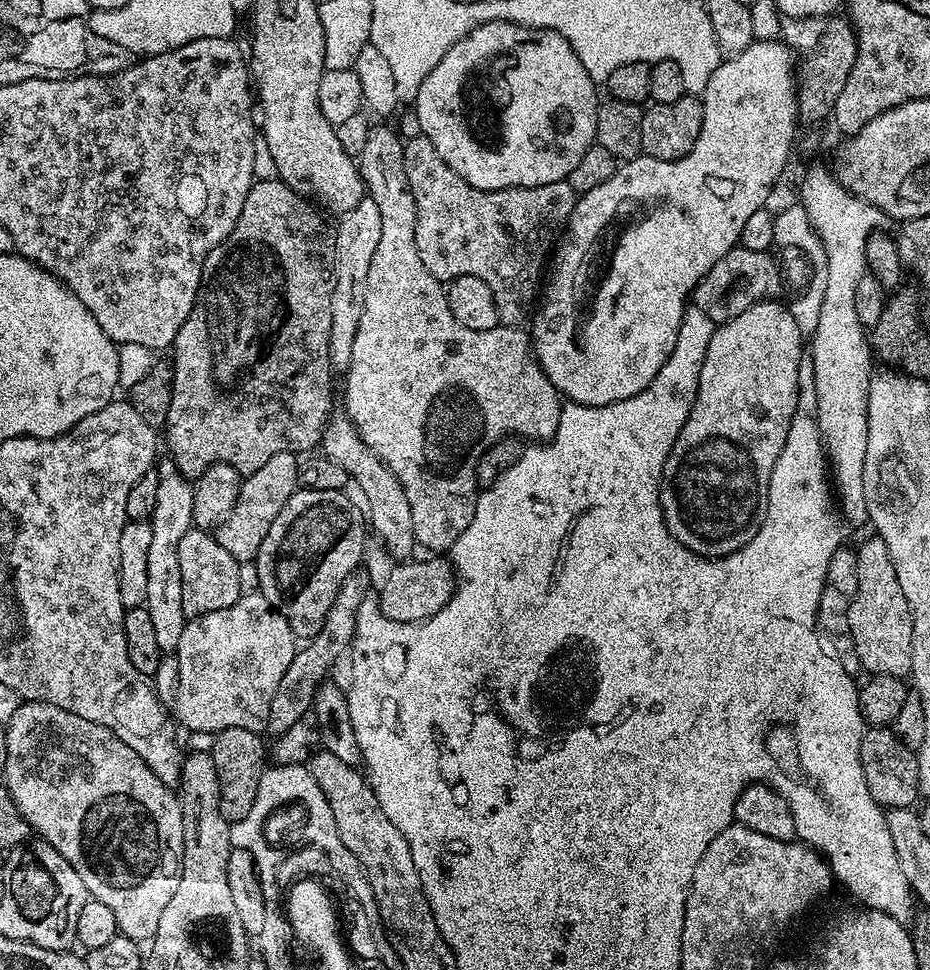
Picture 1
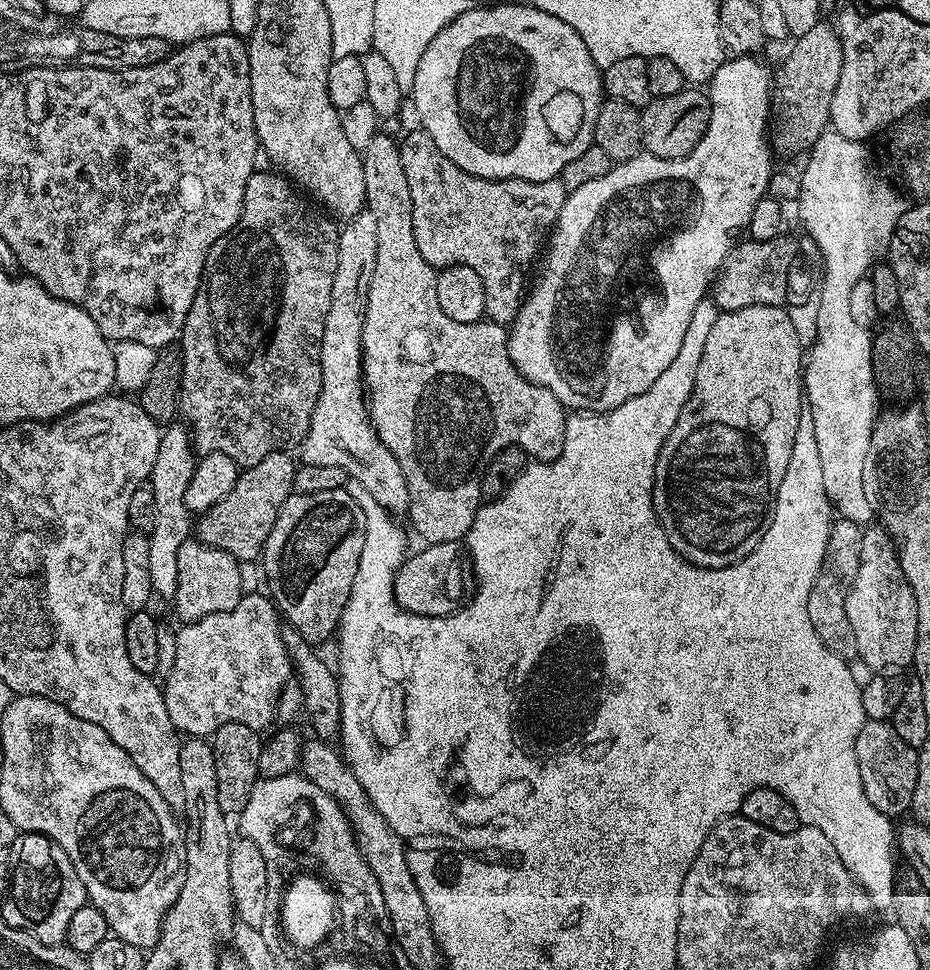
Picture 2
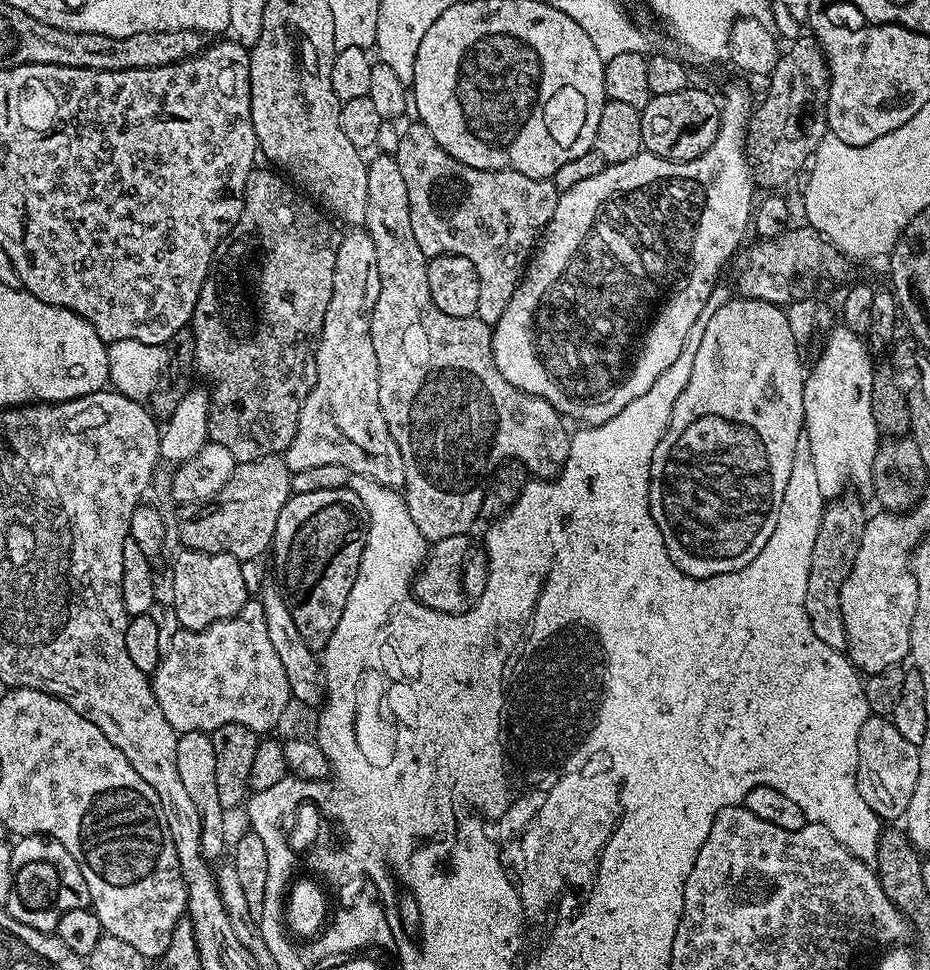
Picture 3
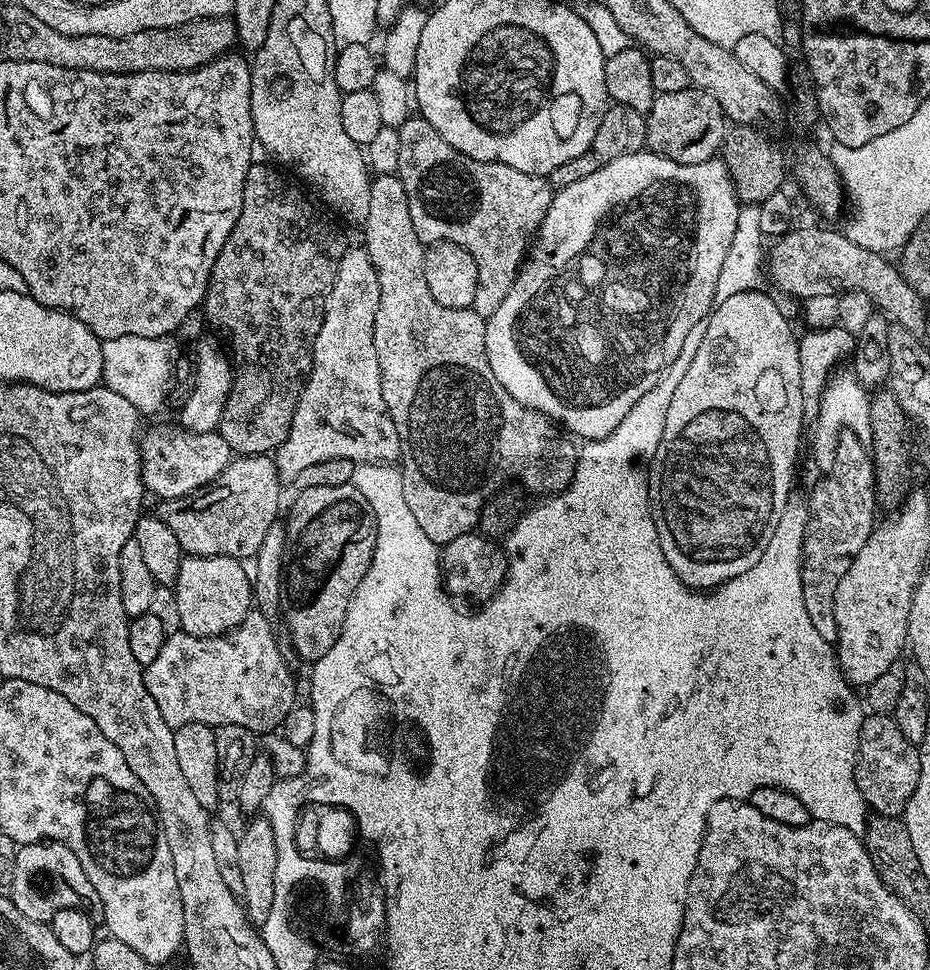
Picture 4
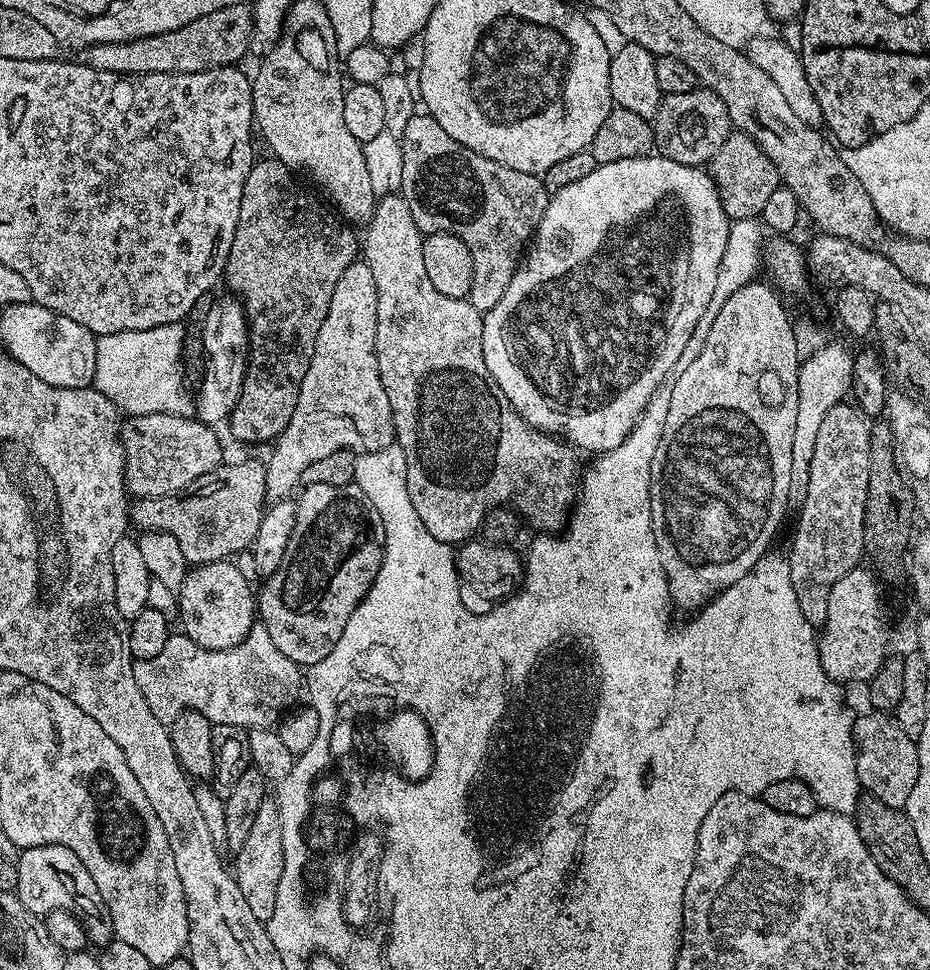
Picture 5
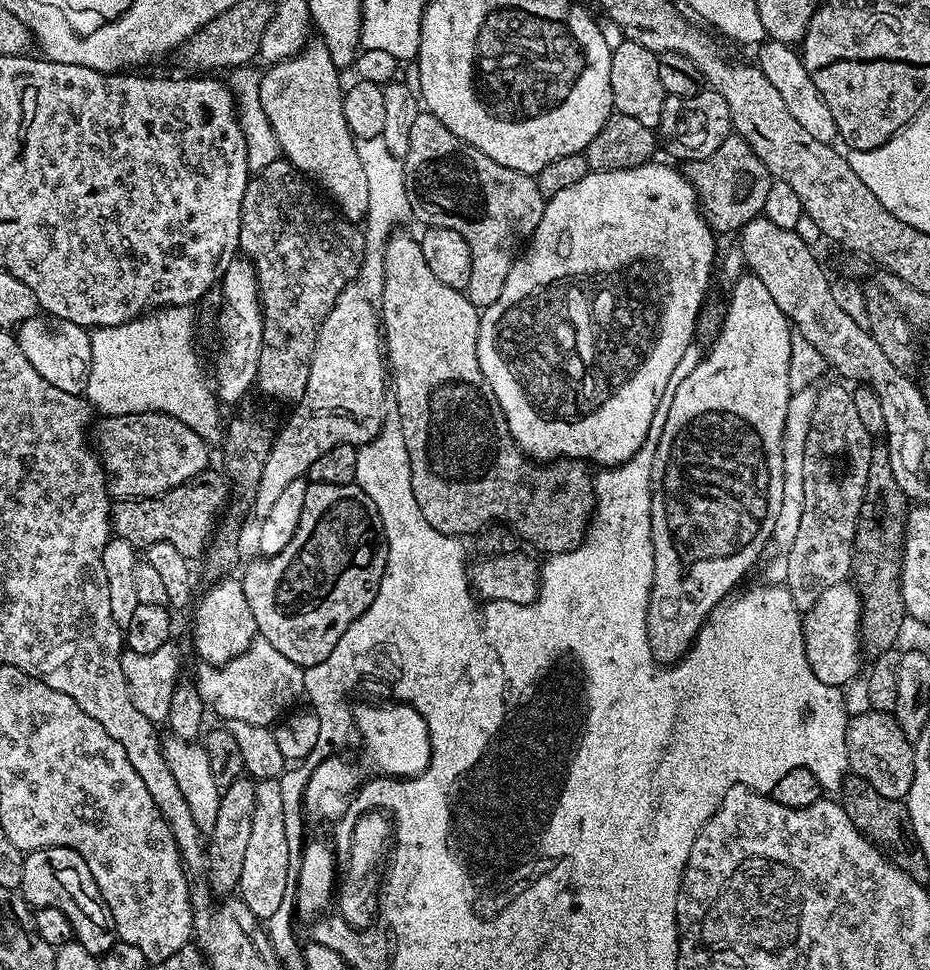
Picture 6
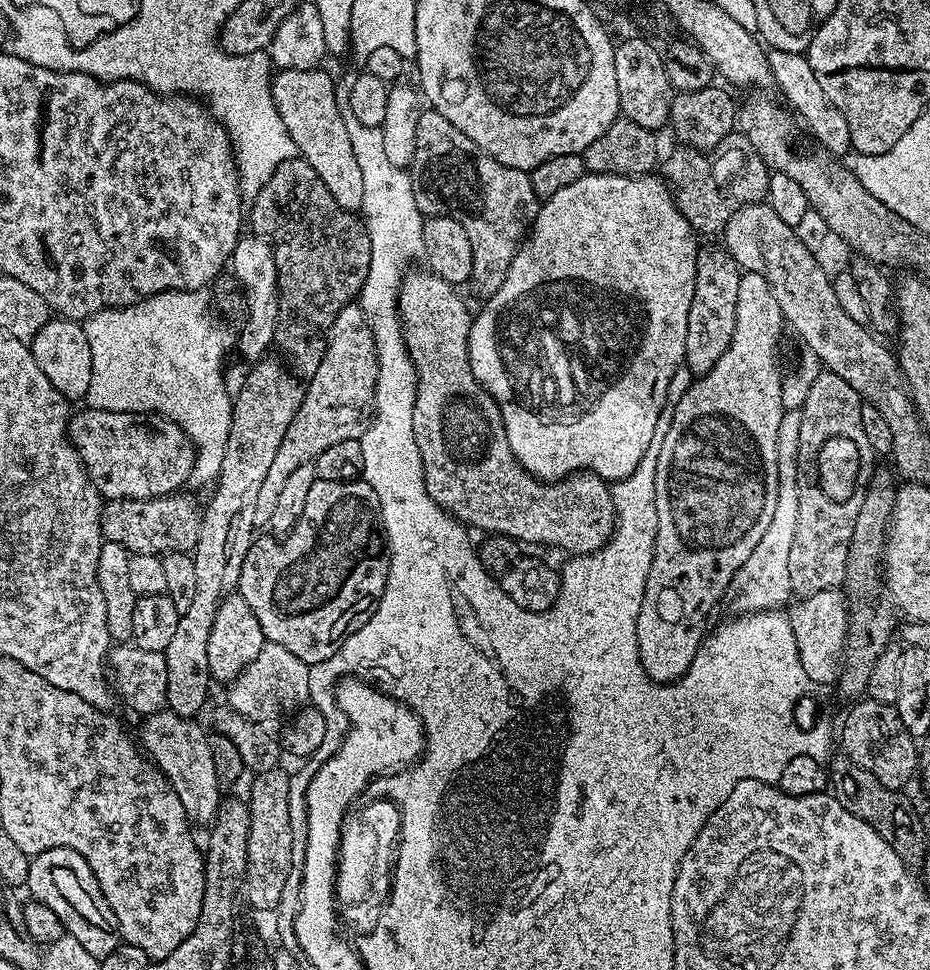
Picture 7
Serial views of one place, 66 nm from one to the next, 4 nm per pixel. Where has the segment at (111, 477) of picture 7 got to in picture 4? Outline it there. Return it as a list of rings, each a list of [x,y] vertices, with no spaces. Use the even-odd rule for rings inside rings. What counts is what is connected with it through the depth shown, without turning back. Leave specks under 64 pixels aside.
[[[173,426],[173,428],[152,428],[149,432],[147,429],[140,437],[140,469],[144,486],[151,495],[153,492],[160,500],[177,500],[215,484],[233,456],[232,447],[226,442],[226,438],[220,436],[219,431],[187,432],[185,428]]]

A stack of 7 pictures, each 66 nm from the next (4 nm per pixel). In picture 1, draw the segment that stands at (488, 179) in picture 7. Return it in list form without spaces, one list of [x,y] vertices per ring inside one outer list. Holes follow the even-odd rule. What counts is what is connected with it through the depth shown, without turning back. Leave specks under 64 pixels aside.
[[[423,134],[415,135],[404,140],[404,165],[406,182],[410,182],[410,190],[416,203],[414,242],[418,246],[418,258],[422,258],[422,266],[426,266],[426,270],[430,270],[430,274],[434,274],[434,278],[441,282],[459,276],[482,278],[482,282],[486,282],[486,286],[490,286],[494,294],[500,324],[523,325],[523,320],[527,321],[533,315],[550,253],[572,216],[578,193],[568,185],[567,180],[546,182],[546,186],[529,188],[507,188],[493,192],[478,190],[470,186],[466,178],[454,174],[454,170],[450,170],[446,162],[442,162],[442,157],[439,156],[438,150],[434,150],[434,142],[430,142],[430,138]]]

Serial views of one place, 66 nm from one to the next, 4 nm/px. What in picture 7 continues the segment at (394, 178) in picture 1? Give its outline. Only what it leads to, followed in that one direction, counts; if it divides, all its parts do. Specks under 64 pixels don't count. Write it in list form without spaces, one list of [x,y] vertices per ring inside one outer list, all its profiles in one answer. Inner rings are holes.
[[[409,270],[404,273],[404,281],[400,284],[400,293],[396,299],[396,309],[400,312],[400,323],[404,330],[404,344],[408,348],[410,358],[416,367],[416,397],[414,398],[414,442],[418,442],[418,454],[422,454],[422,470],[424,471],[424,481],[426,490],[430,498],[437,506],[449,513],[453,520],[459,520],[461,524],[469,529],[481,528],[484,534],[499,534],[501,536],[513,537],[525,545],[528,544],[549,544],[552,548],[561,548],[572,556],[587,556],[590,552],[597,552],[603,544],[612,536],[616,528],[616,511],[612,501],[612,489],[609,481],[603,480],[597,472],[573,472],[571,476],[565,476],[562,480],[540,480],[536,476],[531,476],[521,464],[514,458],[510,450],[510,444],[506,438],[502,416],[498,406],[494,402],[492,395],[484,389],[474,378],[470,370],[470,358],[468,357],[468,339],[474,319],[473,313],[468,313],[468,308],[464,305],[464,300],[459,296],[457,289],[453,285],[446,283],[442,278],[438,278],[431,270],[415,272]]]

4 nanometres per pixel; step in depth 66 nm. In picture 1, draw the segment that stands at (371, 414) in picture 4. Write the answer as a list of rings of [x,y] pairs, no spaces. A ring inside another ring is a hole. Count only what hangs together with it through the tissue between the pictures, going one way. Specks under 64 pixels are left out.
[[[370,198],[362,199],[354,210],[343,213],[339,217],[340,225],[335,225],[336,237],[336,281],[334,294],[330,294],[330,358],[333,369],[347,369],[350,363],[350,350],[354,350],[354,334],[358,334],[358,322],[362,318],[362,310],[366,302],[366,278],[370,275],[370,258],[374,258],[374,250],[378,250],[378,238],[382,238],[382,213]],[[347,415],[338,416],[329,419],[327,426],[324,427],[323,455],[329,460],[338,462],[338,466],[342,466],[342,470],[346,470],[349,477],[358,482],[358,486],[362,486],[362,491],[368,499],[368,508],[373,512],[373,516],[370,516],[371,529],[373,526],[377,536],[384,543],[385,550],[393,556],[391,559],[403,562],[418,548],[414,534],[414,514],[410,514],[410,502],[406,502],[406,490],[402,490],[402,482],[398,482],[398,478],[380,456],[374,454],[374,450],[370,450],[366,442],[362,442],[358,430]]]

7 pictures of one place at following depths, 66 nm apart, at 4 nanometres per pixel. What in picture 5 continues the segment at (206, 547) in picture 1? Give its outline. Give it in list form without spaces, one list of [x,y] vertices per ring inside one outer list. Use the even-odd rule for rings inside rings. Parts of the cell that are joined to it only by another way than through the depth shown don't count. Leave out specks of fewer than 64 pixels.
[[[219,560],[213,564],[202,564],[193,567],[189,571],[186,582],[182,584],[182,590],[178,593],[178,621],[182,627],[183,635],[190,637],[198,646],[206,651],[230,650],[238,646],[250,634],[253,624],[258,620],[258,600],[254,595],[254,584],[244,577],[242,569],[236,562]]]

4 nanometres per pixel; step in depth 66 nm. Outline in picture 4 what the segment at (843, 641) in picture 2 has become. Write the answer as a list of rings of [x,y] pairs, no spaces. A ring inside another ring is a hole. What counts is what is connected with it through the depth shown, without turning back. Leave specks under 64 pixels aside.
[[[843,431],[840,437],[836,439],[836,453],[834,454],[834,462],[832,467],[823,473],[824,476],[812,488],[812,497],[807,497],[808,506],[808,525],[806,526],[806,535],[804,535],[804,569],[802,570],[802,602],[806,602],[806,615],[810,617],[810,623],[814,626],[814,630],[818,630],[818,634],[822,634],[822,638],[826,638],[829,642],[836,639],[836,623],[834,622],[834,590],[838,590],[838,582],[842,582],[842,574],[846,574],[846,570],[850,570],[850,562],[854,562],[854,558],[858,554],[858,550],[862,550],[862,546],[866,546],[866,538],[870,538],[874,525],[877,523],[878,501],[876,499],[876,473],[872,466],[872,458],[869,449],[866,447],[865,441],[856,433]]]

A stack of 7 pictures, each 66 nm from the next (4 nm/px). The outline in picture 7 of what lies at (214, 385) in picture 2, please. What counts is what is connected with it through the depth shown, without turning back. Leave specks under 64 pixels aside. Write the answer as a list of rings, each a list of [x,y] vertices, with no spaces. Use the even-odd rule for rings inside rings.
[[[284,158],[278,170],[270,174],[270,182],[266,182],[266,186],[262,186],[262,190],[258,190],[256,197],[251,200],[251,231],[256,234],[272,232],[270,240],[274,245],[272,253],[280,291],[280,313],[276,325],[275,347],[277,349],[280,347],[279,355],[295,375],[311,378],[314,370],[318,370],[322,362],[326,343],[325,326],[332,325],[336,315],[359,297],[362,286],[366,282],[366,274],[370,270],[372,247],[370,234],[363,219],[357,213],[348,212],[342,206],[338,206],[338,202],[334,202],[334,194],[326,190],[322,178],[314,174],[314,170],[303,158],[295,159]]]

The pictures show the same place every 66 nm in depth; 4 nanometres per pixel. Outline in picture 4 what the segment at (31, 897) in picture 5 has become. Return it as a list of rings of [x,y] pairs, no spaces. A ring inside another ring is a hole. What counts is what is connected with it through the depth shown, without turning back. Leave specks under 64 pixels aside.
[[[41,842],[17,847],[14,858],[14,882],[10,898],[22,914],[31,920],[51,922],[58,910],[82,908],[85,910],[99,905],[98,890],[86,878],[86,870],[82,870],[82,862],[74,858],[74,850],[64,844]]]

